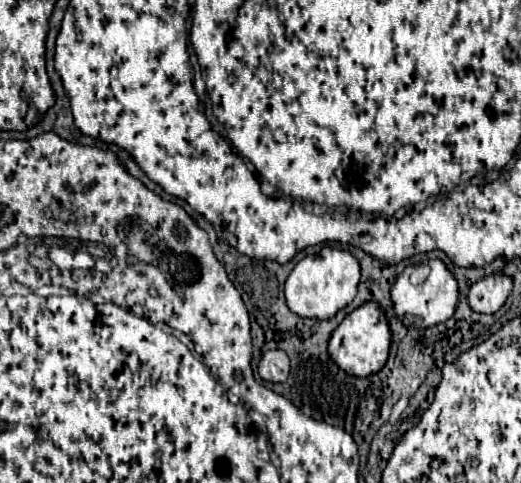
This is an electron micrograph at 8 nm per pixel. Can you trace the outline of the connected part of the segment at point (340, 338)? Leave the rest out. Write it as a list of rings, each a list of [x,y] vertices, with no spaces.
[[[370,300],[370,302],[364,302],[358,308],[354,308],[340,322],[340,326],[334,330],[334,334],[330,338],[328,352],[330,352],[330,358],[344,372],[354,374],[354,376],[368,376],[368,374],[378,372],[386,364],[390,342],[392,342],[392,330],[390,330],[388,318],[386,318],[384,310],[380,308],[380,304]]]

